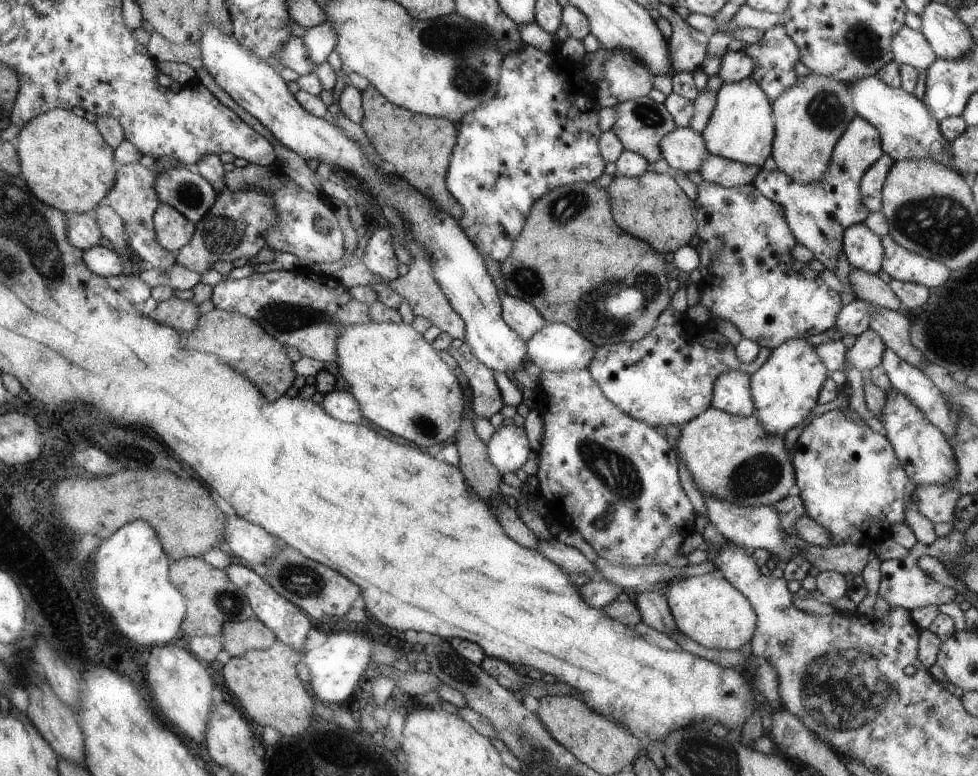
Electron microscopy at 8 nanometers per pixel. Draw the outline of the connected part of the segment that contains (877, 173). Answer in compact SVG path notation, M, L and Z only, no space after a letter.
M884 153L866 170L860 181L861 198L870 212L880 211L882 208L883 186L894 163L892 157Z

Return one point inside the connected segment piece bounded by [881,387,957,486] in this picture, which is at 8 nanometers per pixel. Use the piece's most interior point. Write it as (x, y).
(924, 452)

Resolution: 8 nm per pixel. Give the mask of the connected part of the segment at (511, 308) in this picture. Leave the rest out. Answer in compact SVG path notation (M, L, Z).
M499 291L499 295L502 297L503 319L526 343L548 323L529 302L504 291Z

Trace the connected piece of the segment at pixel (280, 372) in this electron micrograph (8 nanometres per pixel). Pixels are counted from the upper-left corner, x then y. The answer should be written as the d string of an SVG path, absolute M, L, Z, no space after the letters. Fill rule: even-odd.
M213 309L200 315L198 326L186 338L188 350L198 350L217 354L227 361L236 372L248 377L268 400L279 400L292 386L297 374L292 370L292 362L286 348L259 323L240 313Z

